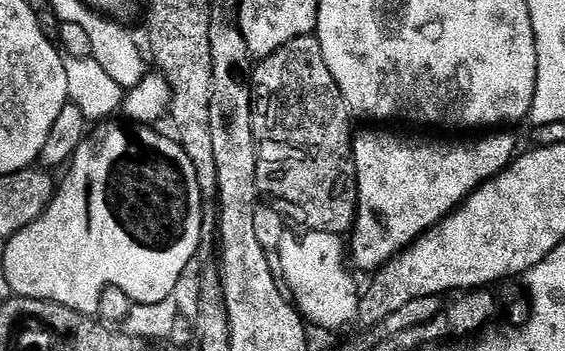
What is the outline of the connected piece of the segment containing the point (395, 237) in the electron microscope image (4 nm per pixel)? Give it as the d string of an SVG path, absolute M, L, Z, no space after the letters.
M364 131L355 136L352 141L353 157L356 161L356 175L357 175L357 201L359 207L356 213L355 226L350 231L350 238L352 237L352 247L350 243L350 259L353 264L356 263L364 271L376 273L381 268L387 267L393 259L399 256L401 251L407 251L421 235L427 234L434 227L444 222L464 201L472 194L473 191L479 190L484 183L489 179L496 178L509 163L513 162L514 155L510 152L504 151L508 147L508 143L504 139L484 139L477 147L451 147L448 143L419 143L416 139L403 139L400 135L391 135L386 131L382 135L380 143L380 135L376 131Z

